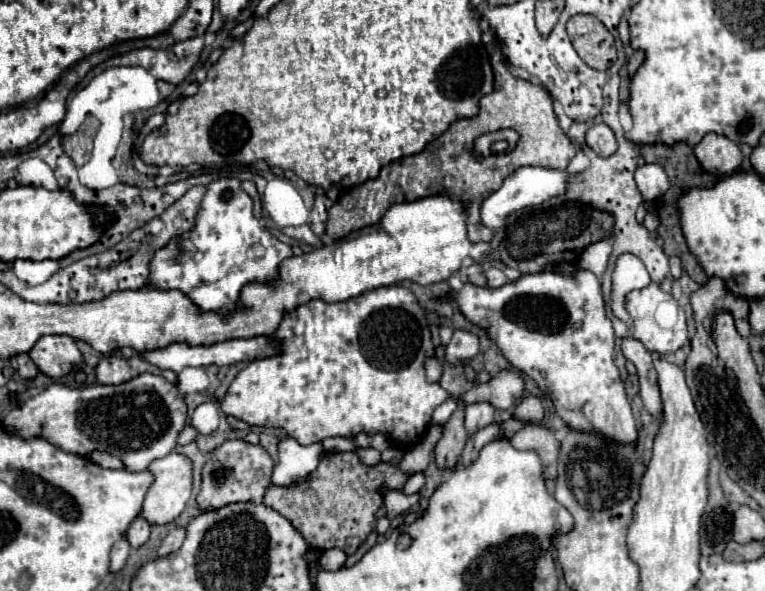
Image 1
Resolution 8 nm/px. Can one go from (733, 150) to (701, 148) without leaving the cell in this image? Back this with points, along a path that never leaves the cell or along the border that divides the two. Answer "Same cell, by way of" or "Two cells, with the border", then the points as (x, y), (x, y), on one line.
Same cell, by way of (728, 143)

